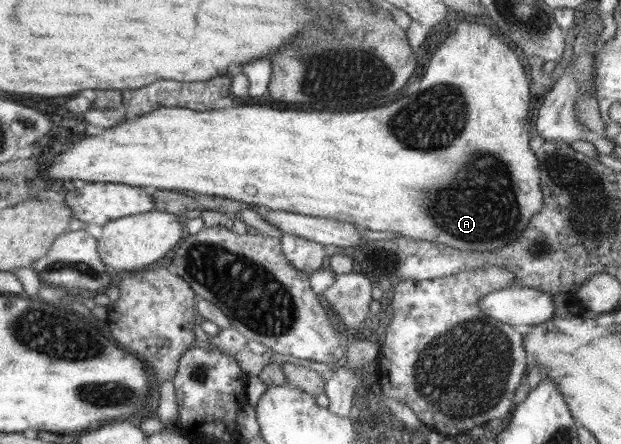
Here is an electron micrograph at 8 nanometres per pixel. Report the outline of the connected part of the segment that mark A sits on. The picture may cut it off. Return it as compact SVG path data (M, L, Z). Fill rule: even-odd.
M465 20L465 22L459 22L456 26L456 30L448 36L448 41L444 41L444 43L440 45L440 49L434 53L434 57L430 57L430 63L428 63L428 67L426 67L426 74L422 81L420 81L420 91L404 97L406 101L402 99L400 101L394 101L394 103L390 103L390 105L382 105L382 107L372 107L372 109L364 109L364 111L340 111L340 113L330 113L330 111L296 111L296 109L280 111L280 109L262 107L262 105L242 105L242 107L240 107L240 105L238 105L238 107L236 107L236 105L229 105L220 108L220 111L218 111L218 109L198 111L178 107L172 109L158 109L142 116L129 117L128 120L124 121L124 123L120 124L120 127L116 127L116 129L112 127L112 129L106 129L106 131L102 131L102 133L98 133L98 135L94 135L94 137L84 137L82 141L78 141L78 143L72 145L70 149L62 151L56 160L52 159L52 163L50 163L50 166L44 171L46 171L46 175L48 175L50 179L56 177L56 179L81 179L82 181L92 183L120 183L122 185L142 187L147 190L170 190L173 192L194 191L196 194L202 193L209 196L222 196L257 207L264 206L273 209L272 211L283 210L289 213L298 213L323 219L334 219L338 222L350 223L362 230L398 234L420 241L432 241L436 244L453 247L454 249L464 251L494 251L495 249L500 249L505 245L511 244L513 241L519 239L520 236L523 236L524 230L527 229L527 226L531 222L531 218L535 217L544 205L544 192L540 185L540 171L538 171L538 157L532 153L532 149L530 149L530 145L528 145L528 141L530 141L530 129L533 128L530 127L528 121L526 121L526 119L528 119L528 113L530 113L530 91L528 91L528 85L530 85L530 79L526 77L526 71L524 71L522 63L518 61L516 53L514 53L508 45L504 45L504 43L500 41L500 37L494 35L494 31L492 31L490 27L486 27L484 24L474 24Z

